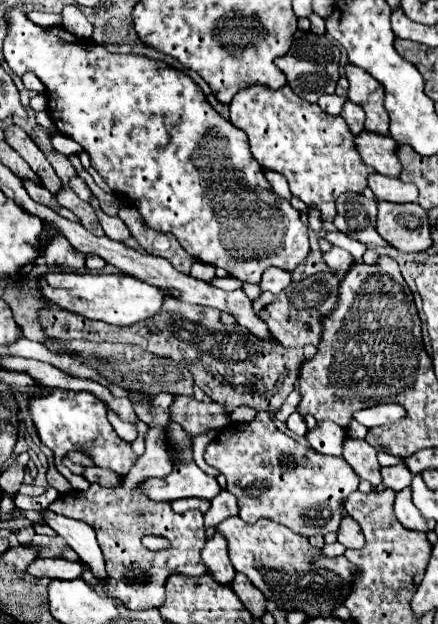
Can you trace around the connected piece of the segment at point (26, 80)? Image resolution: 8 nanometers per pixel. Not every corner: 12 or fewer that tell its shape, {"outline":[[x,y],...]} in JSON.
{"outline":[[34,73],[22,75],[26,89],[36,93],[44,91],[42,83]]}

